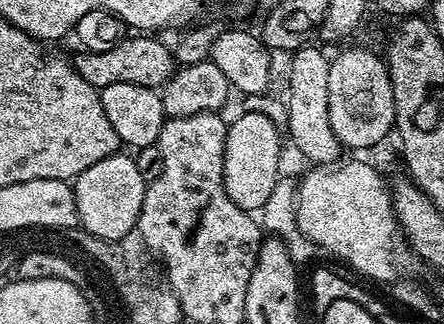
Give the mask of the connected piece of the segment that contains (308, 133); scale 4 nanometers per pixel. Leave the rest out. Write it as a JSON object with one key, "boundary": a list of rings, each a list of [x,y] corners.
{"boundary":[[[303,45],[293,52],[288,59],[288,72],[286,83],[290,86],[290,96],[285,96],[284,102],[287,109],[287,121],[284,124],[285,130],[290,130],[290,139],[294,142],[294,147],[309,162],[314,165],[333,165],[343,158],[344,148],[342,142],[332,133],[332,125],[328,121],[328,69],[330,59],[321,51],[323,48]]]}

